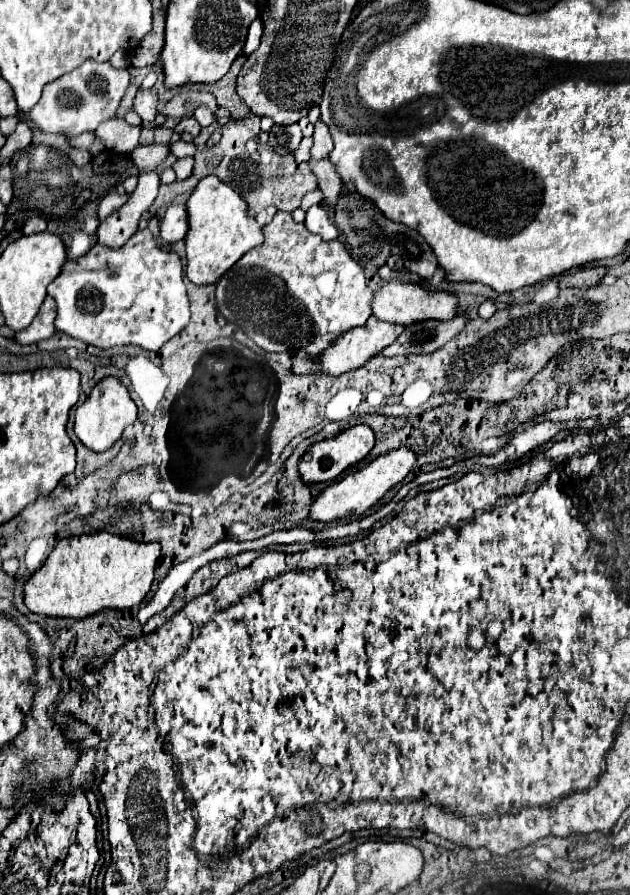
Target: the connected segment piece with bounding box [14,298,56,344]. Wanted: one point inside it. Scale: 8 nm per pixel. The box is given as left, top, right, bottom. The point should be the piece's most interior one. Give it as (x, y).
(41, 327)

